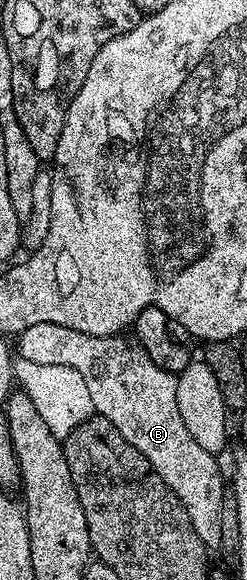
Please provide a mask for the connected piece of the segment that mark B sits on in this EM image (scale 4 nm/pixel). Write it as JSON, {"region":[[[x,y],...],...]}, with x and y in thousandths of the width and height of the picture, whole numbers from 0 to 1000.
{"region":[[[142,557],[134,564],[69,576],[65,609],[73,616],[113,619],[130,626],[211,626],[255,629],[291,640],[324,640],[324,648],[372,681],[385,714],[437,722],[437,729],[453,729],[453,736],[470,736],[470,743],[486,743],[486,750],[502,750],[502,757],[518,757],[518,764],[534,764],[534,771],[551,771],[551,778],[567,778],[567,784],[599,791],[632,819],[664,826],[664,833],[713,853],[713,860],[729,860],[745,881],[761,881],[761,895],[777,895],[777,916],[810,922],[810,936],[826,936],[850,950],[887,945],[895,862],[919,838],[899,833],[887,790],[826,778],[826,771],[810,771],[810,764],[794,764],[794,757],[761,750],[761,736],[745,736],[745,722],[729,722],[729,702],[713,695],[721,653],[709,645],[615,626],[615,619],[538,579],[360,581],[340,578],[340,571],[243,564],[243,557]]]}

